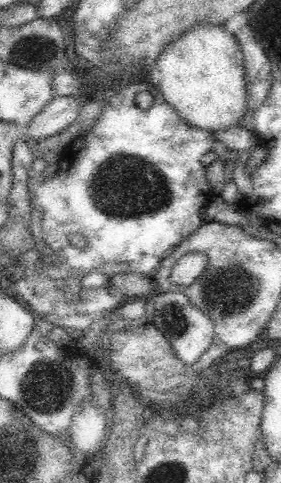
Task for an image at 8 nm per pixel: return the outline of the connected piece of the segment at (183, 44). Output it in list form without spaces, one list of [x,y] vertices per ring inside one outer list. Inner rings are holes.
[[[196,26],[194,30],[182,34],[172,44],[168,44],[162,56],[148,70],[144,80],[150,80],[162,93],[165,101],[178,113],[178,116],[192,127],[210,130],[212,133],[221,130],[240,128],[244,114],[248,109],[248,91],[246,91],[246,67],[244,51],[234,34],[224,30],[224,26]]]

